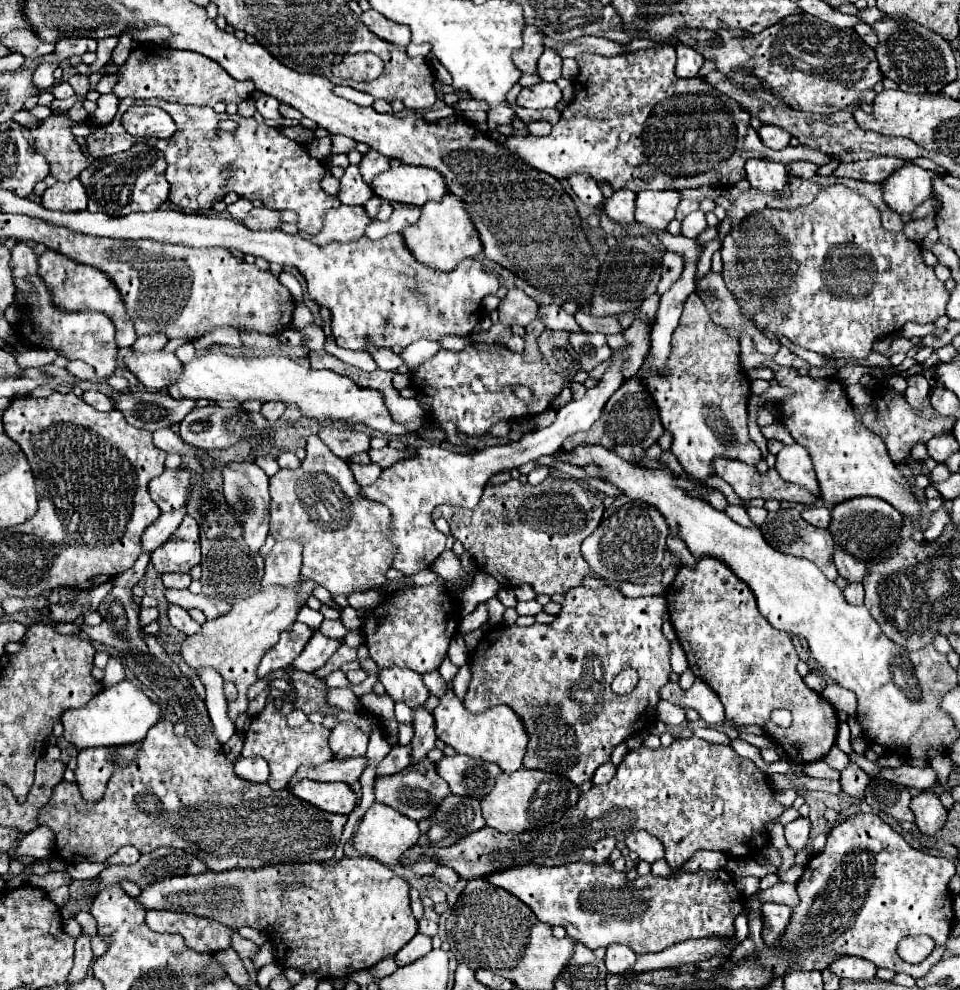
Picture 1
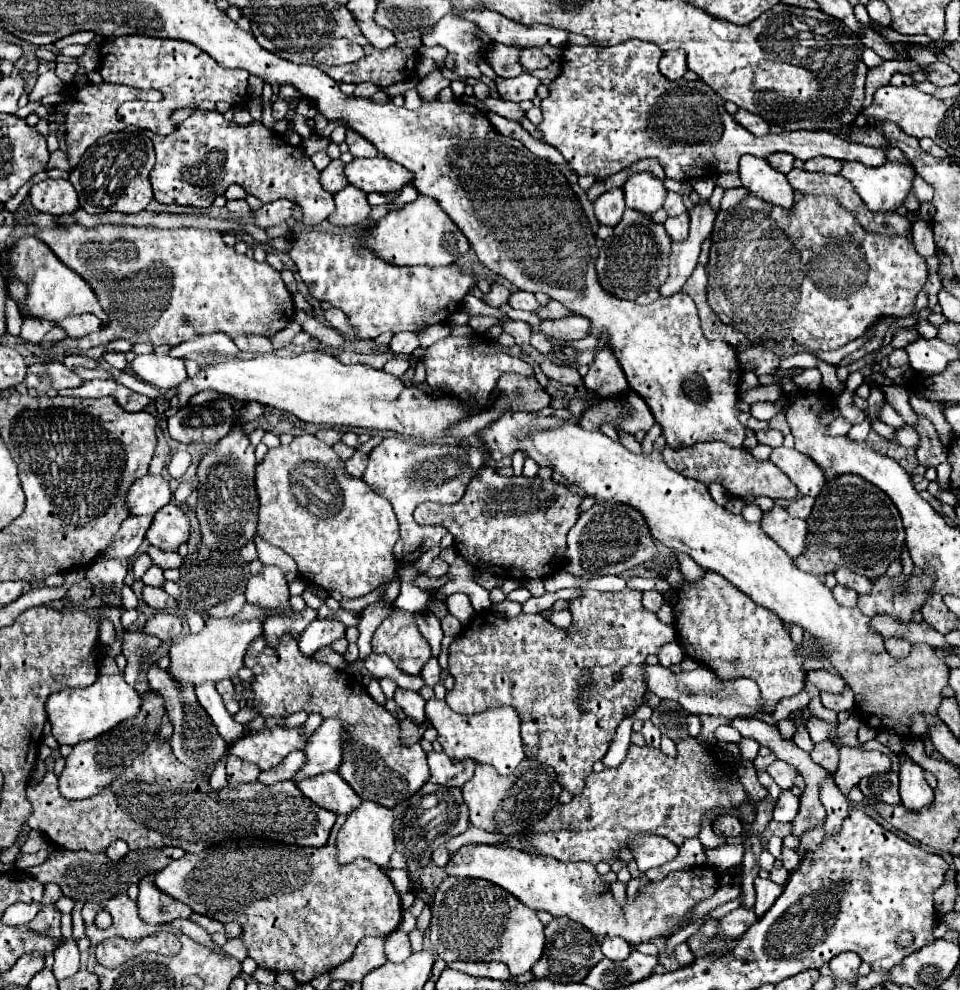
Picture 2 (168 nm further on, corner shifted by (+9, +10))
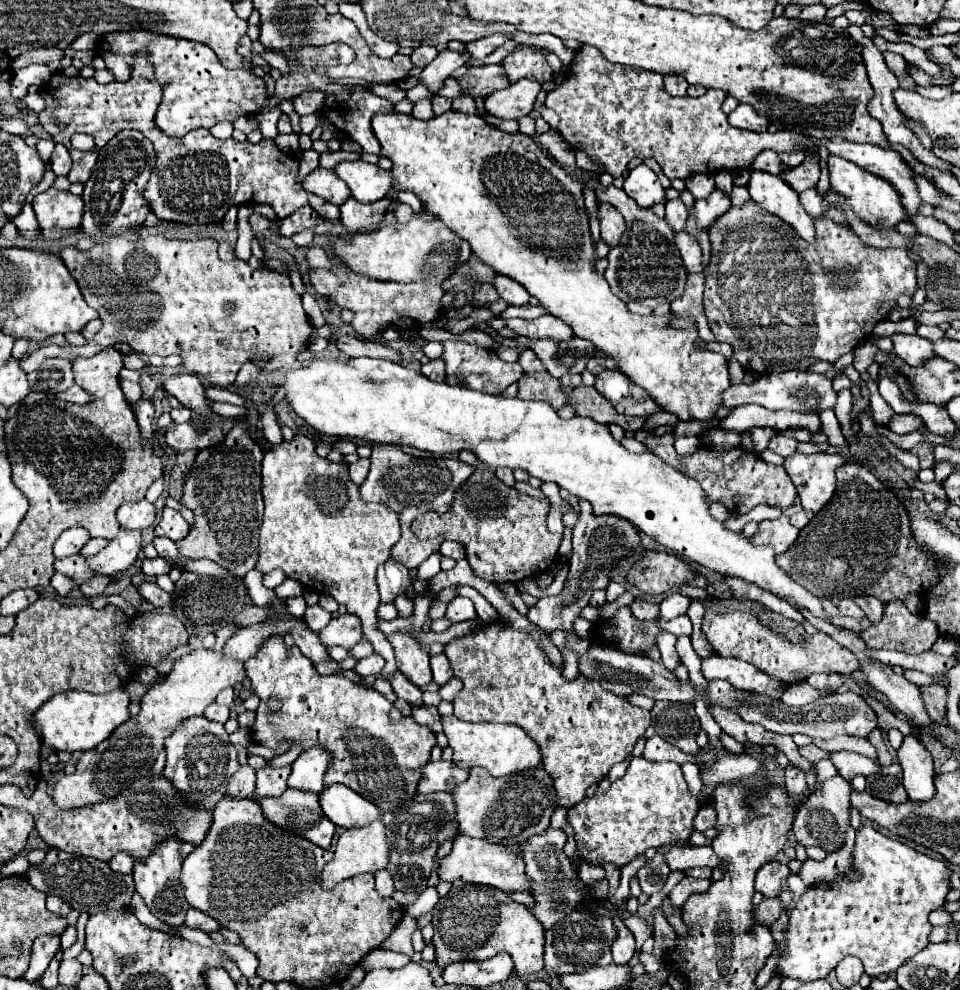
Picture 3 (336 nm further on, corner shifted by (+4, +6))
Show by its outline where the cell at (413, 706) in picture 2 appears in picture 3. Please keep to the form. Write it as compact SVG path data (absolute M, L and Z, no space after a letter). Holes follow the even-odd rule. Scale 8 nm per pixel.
M395 673L395 679L391 679L389 683L391 683L391 687L393 687L397 699L407 701L411 707L423 705L423 701L421 701L421 689L415 687L409 679L405 679L403 673Z

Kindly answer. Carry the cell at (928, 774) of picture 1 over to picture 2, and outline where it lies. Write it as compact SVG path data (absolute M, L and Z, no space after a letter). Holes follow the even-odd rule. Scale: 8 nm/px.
M840 747L840 763L838 763L838 779L834 773L834 781L838 789L848 797L850 789L858 785L862 777L874 773L886 773L890 769L890 759L880 751L866 751L858 747Z

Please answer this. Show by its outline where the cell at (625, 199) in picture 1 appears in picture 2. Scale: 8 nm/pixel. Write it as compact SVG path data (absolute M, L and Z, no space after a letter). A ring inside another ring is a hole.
M610 189L606 193L602 193L596 201L594 201L594 213L600 225L618 225L624 213L624 197L622 197L622 189Z

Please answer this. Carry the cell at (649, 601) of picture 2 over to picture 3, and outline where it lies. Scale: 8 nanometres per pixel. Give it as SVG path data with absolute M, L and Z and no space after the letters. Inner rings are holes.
M635 599L631 603L631 611L637 619L641 621L649 621L649 619L657 619L659 617L659 605L653 601L643 601L643 599Z

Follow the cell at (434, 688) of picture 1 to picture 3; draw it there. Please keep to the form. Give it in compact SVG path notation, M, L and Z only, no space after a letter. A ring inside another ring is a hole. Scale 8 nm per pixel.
M443 653L431 657L431 671L433 671L433 681L435 681L439 687L445 685L445 683L453 677L451 667L449 667L449 661L447 661L447 657L445 657Z

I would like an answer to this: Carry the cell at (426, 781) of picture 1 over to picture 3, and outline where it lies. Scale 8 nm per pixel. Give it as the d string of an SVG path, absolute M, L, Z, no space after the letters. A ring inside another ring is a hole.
M279 635L269 637L261 645L257 655L245 661L245 671L253 683L253 691L261 697L261 703L257 707L257 719L255 725L251 727L251 739L255 743L267 745L271 749L275 749L277 743L283 739L291 741L293 745L299 743L303 749L309 749L311 745L317 743L325 745L325 749L333 753L325 785L343 783L383 811L395 809L395 801L407 801L415 797L421 779L421 769L429 761L431 747L437 745L435 735L427 727L417 725L413 717L403 717L399 723L391 723L389 711L393 705L381 693L377 693L375 689L367 689L361 683L355 683L341 675L331 675L331 677L319 675L315 665L295 645L287 647L283 637ZM271 699L277 699L281 703L279 711L269 709Z

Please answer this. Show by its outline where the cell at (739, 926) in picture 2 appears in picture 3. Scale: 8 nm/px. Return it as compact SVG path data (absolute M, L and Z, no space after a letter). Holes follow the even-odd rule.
M773 897L773 899L763 899L757 909L753 911L753 921L759 923L759 925L765 925L765 927L771 927L777 917L781 913L781 901L779 897Z

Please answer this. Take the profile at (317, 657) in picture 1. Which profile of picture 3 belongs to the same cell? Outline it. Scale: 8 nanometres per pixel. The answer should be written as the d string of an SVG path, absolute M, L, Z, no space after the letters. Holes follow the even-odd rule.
M349 613L333 617L329 621L329 625L319 631L319 639L325 645L325 649L337 647L337 645L351 649L361 639L361 635L363 633L361 633L359 619L355 615L349 615Z

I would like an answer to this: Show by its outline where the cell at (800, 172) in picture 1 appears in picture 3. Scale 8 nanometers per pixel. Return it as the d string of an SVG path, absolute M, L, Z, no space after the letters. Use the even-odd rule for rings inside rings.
M771 151L759 153L759 157L755 159L753 169L763 169L763 171L767 171L767 173L771 173L771 175L779 175L779 173L785 171L779 155L777 155L777 153L771 153Z

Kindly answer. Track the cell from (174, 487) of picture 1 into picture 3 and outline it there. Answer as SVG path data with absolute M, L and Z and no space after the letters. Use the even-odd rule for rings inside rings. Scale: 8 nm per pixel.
M147 499L125 503L117 509L117 521L121 523L121 527L131 531L143 531L145 527L151 527L155 521L155 515L157 515L157 507Z

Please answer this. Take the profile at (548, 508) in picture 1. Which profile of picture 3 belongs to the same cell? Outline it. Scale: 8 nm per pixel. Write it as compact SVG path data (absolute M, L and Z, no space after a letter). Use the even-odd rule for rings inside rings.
M477 467L477 471L459 487L455 503L447 513L425 513L413 521L413 533L419 539L431 539L445 535L445 539L463 545L467 561L473 573L491 583L519 583L527 577L535 577L547 571L555 559L563 541L561 533L547 531L547 497L529 497L515 487L507 487L489 467Z

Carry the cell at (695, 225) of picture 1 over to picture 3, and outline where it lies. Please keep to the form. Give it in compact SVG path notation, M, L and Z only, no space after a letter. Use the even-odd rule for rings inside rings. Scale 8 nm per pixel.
M677 231L675 233L675 245L677 245L689 273L703 271L701 247L699 247L699 243L697 243L697 239L693 235L689 235L687 231Z

